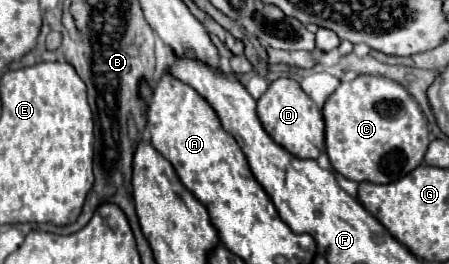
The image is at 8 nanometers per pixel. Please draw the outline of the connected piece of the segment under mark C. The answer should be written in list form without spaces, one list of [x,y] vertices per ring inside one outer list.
[[[358,75],[350,83],[340,83],[338,89],[328,97],[328,101],[322,107],[324,123],[326,123],[326,153],[330,157],[330,163],[336,173],[344,175],[352,181],[370,181],[370,183],[392,183],[406,173],[414,171],[428,149],[428,129],[426,129],[426,117],[418,103],[398,85],[396,81],[390,81],[386,77],[374,77],[374,75]]]

